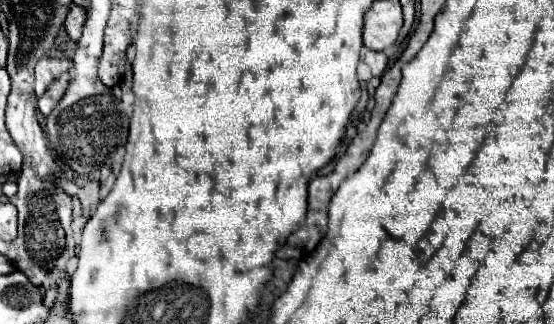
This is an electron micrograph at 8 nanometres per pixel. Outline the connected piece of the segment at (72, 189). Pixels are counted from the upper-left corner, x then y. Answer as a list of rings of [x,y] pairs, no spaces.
[[[88,180],[86,186],[82,186],[82,188],[78,188],[76,184],[68,182],[68,188],[66,190],[70,194],[74,194],[74,196],[80,198],[80,202],[82,202],[82,214],[84,214],[84,218],[90,218],[92,210],[100,202],[100,182],[98,180]]]

